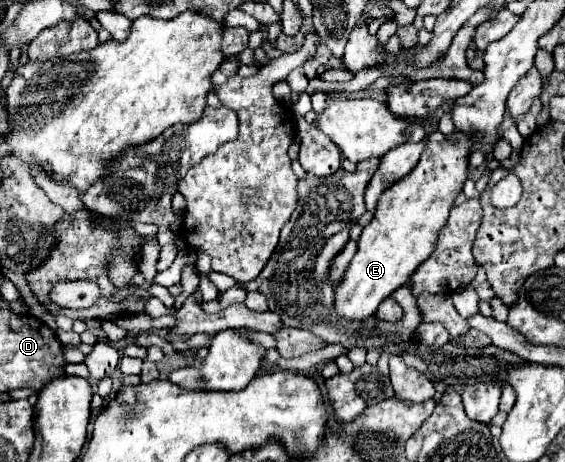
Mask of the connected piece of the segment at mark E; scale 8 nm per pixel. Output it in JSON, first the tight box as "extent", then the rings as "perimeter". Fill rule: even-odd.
{"extent":[335,131,473,321],"perimeter":[[[441,131],[429,133],[425,153],[417,167],[381,193],[373,221],[363,229],[357,243],[359,249],[343,281],[335,287],[335,307],[339,315],[351,321],[373,317],[379,303],[405,285],[413,271],[433,253],[437,233],[445,227],[449,209],[467,181],[471,145],[473,137],[469,137],[469,133],[457,133],[457,139],[445,137]]]}

